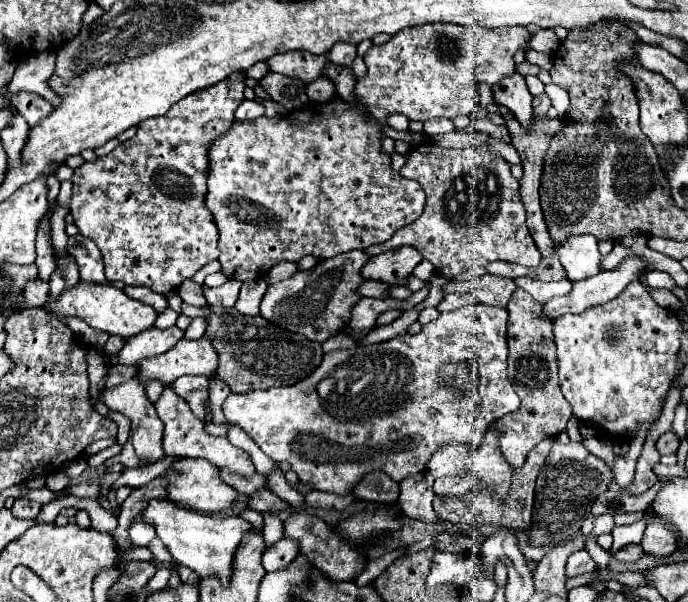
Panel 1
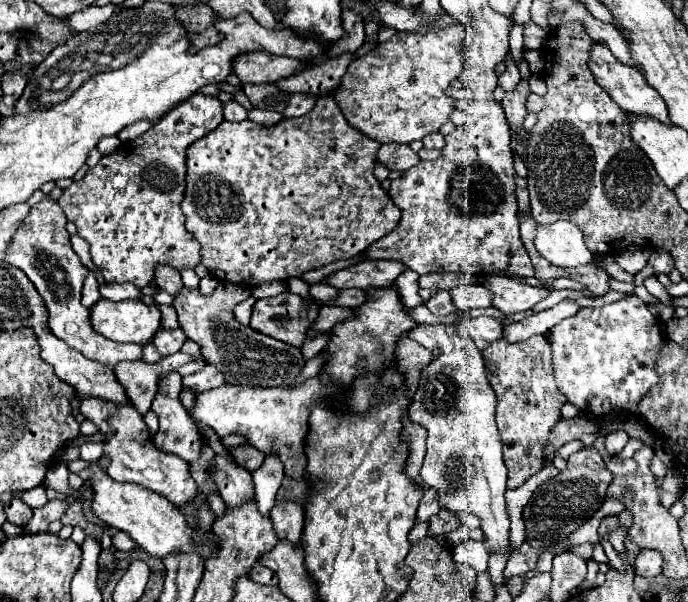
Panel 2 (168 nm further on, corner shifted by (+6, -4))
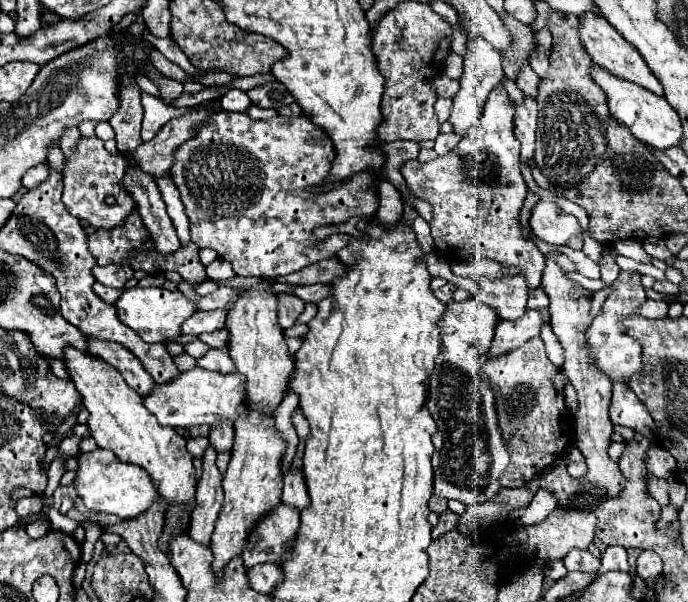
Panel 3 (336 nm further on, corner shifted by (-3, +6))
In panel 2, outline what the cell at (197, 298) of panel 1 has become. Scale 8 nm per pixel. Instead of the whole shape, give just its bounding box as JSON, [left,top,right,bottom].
[157,266,183,296]

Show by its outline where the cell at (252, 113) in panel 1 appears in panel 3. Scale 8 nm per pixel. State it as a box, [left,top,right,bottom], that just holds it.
[220,90,252,112]

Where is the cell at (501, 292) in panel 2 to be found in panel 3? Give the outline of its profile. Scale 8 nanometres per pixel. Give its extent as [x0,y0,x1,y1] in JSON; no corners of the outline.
[456,276,528,320]

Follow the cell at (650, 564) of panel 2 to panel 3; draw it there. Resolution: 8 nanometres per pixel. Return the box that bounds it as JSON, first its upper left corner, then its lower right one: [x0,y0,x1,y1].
[636,552,662,580]

